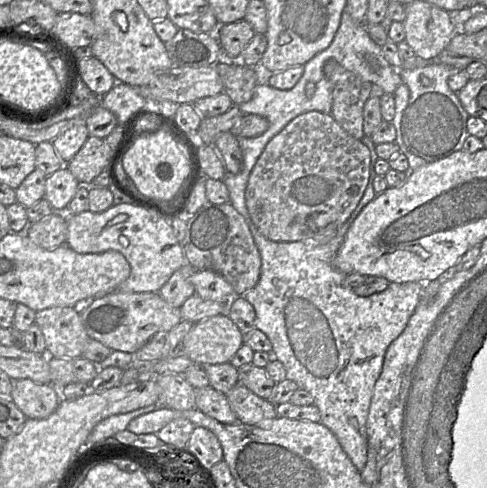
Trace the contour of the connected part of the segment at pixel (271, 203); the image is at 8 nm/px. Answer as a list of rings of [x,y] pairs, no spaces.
[[[318,111],[290,121],[266,145],[248,179],[246,207],[260,233],[275,242],[328,243],[358,205],[369,179],[370,152],[332,117]]]

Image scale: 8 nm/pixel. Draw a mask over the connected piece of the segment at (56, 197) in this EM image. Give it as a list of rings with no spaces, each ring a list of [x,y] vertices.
[[[66,165],[47,176],[44,198],[49,201],[54,211],[67,212],[67,207],[79,186],[82,185],[69,171]]]

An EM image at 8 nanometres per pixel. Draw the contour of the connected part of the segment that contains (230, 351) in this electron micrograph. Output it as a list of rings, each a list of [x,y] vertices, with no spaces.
[[[225,314],[195,323],[183,340],[182,354],[207,366],[230,362],[243,345],[243,333]]]

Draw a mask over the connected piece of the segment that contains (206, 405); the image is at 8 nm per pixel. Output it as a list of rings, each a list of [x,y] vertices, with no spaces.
[[[211,386],[196,389],[196,408],[223,424],[233,424],[238,418],[225,394]]]

